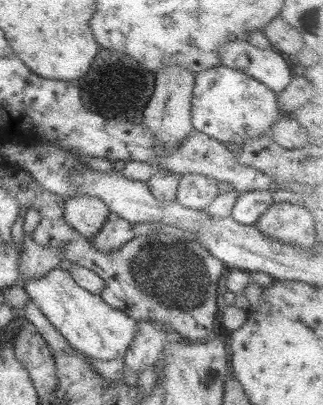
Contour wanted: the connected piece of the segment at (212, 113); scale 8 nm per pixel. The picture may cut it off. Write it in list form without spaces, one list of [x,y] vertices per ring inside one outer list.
[[[225,65],[216,66],[195,75],[191,101],[192,126],[194,131],[220,142],[243,144],[252,138],[269,135],[271,126],[282,118],[277,101],[277,94],[263,82]]]

